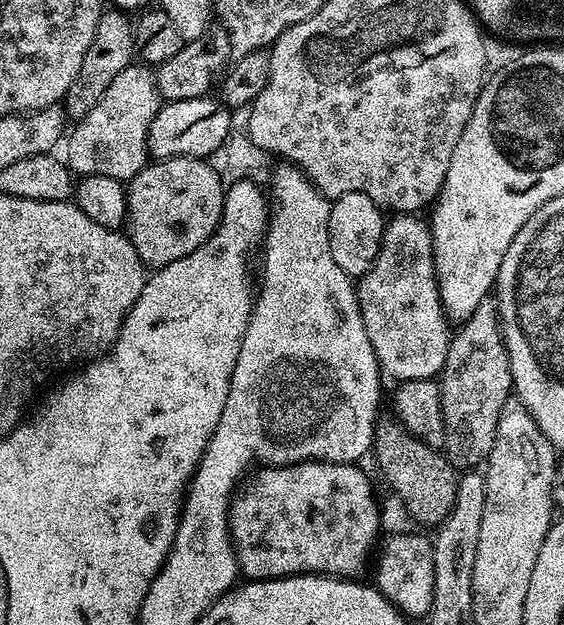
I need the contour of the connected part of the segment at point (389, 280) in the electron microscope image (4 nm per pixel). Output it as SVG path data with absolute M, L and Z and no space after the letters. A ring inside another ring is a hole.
M397 213L384 224L377 259L356 284L357 304L371 349L375 349L382 372L393 381L437 379L445 367L451 338L451 323L439 297L433 233L426 220L417 218L421 217Z

